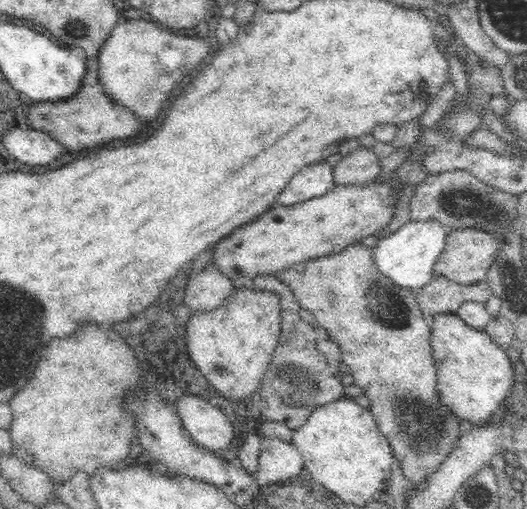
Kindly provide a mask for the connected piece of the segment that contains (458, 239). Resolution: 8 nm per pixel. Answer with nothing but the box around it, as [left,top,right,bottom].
[434,226,511,284]

